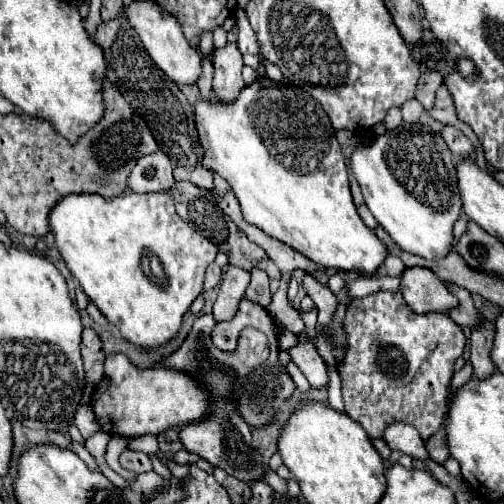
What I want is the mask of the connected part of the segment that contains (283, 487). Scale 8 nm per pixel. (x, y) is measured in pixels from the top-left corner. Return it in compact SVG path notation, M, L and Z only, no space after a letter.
M271 469L266 471L263 481L265 481L274 491L279 493L287 492L287 481L280 478L277 473Z

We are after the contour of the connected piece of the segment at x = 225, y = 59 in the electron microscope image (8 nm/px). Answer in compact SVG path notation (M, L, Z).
M228 44L226 48L216 50L214 54L214 92L216 100L232 102L246 86L242 80L242 54L236 44Z

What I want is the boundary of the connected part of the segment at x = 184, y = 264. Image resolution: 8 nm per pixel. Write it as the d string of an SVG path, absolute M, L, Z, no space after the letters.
M166 192L124 194L110 200L98 194L70 194L50 212L50 228L56 238L56 248L86 296L118 328L124 340L140 348L158 348L178 334L184 314L202 292L204 272L218 254L210 238L190 228L176 214L174 202Z

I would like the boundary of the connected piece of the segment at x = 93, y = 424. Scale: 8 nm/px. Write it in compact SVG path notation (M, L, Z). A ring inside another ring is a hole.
M82 404L74 416L74 424L78 426L80 434L84 438L90 438L92 434L96 434L100 430L100 424L96 422L96 414L92 412L90 404Z

